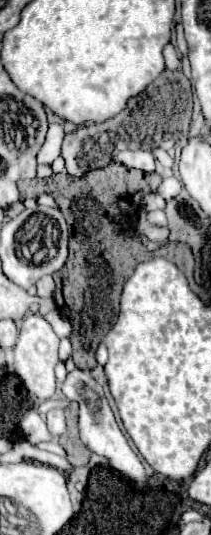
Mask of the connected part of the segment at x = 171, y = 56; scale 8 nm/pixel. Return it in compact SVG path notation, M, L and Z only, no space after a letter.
M167 43L167 45L165 45L163 57L165 57L165 65L167 65L169 69L179 69L179 55L177 55L177 49L173 47L173 43Z

